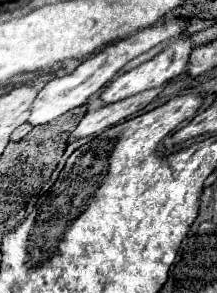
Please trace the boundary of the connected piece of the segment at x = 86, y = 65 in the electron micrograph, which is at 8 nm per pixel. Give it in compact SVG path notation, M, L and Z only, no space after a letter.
M158 22L158 24L154 24L154 26L150 26L150 28L144 28L144 30L132 34L132 36L128 36L128 38L122 38L122 40L106 46L102 52L94 54L92 58L86 58L74 72L56 76L54 80L50 80L50 82L38 92L38 96L36 96L34 104L32 104L32 114L30 114L30 120L28 120L28 122L30 122L32 126L46 124L46 122L62 116L64 112L68 112L68 110L72 110L72 108L76 108L76 106L80 106L80 104L86 104L84 100L88 100L92 94L100 92L100 88L102 88L110 78L114 78L130 60L134 60L136 56L148 52L148 50L154 48L156 44L174 38L178 32L180 32L178 22L170 22L170 24L168 24L168 22Z

